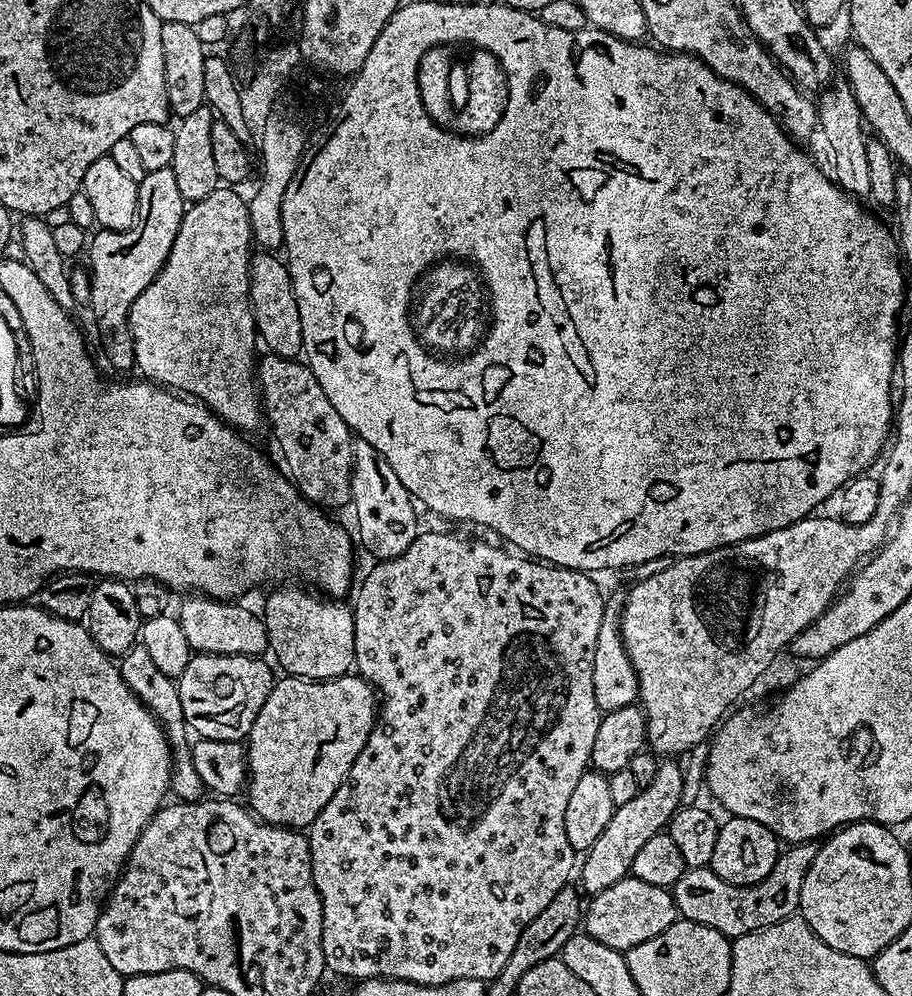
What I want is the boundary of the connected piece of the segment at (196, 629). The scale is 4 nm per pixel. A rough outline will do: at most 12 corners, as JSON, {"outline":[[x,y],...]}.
{"outline":[[189,595],[178,619],[193,653],[263,657],[263,619]]}

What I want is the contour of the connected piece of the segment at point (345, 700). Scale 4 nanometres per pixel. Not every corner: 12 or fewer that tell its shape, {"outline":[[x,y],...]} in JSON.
{"outline":[[358,674],[281,675],[246,737],[248,800],[304,830],[376,725]]}

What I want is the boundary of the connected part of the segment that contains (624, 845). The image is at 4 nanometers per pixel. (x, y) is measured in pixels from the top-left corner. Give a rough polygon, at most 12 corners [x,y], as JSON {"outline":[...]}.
{"outline":[[675,759],[612,813],[583,853],[578,884],[595,894],[629,875],[642,845],[681,807]]}

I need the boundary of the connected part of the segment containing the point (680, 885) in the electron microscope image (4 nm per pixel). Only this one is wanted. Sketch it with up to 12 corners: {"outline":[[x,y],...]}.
{"outline":[[812,842],[785,847],[757,884],[689,868],[670,889],[683,919],[729,938],[797,915]]}

